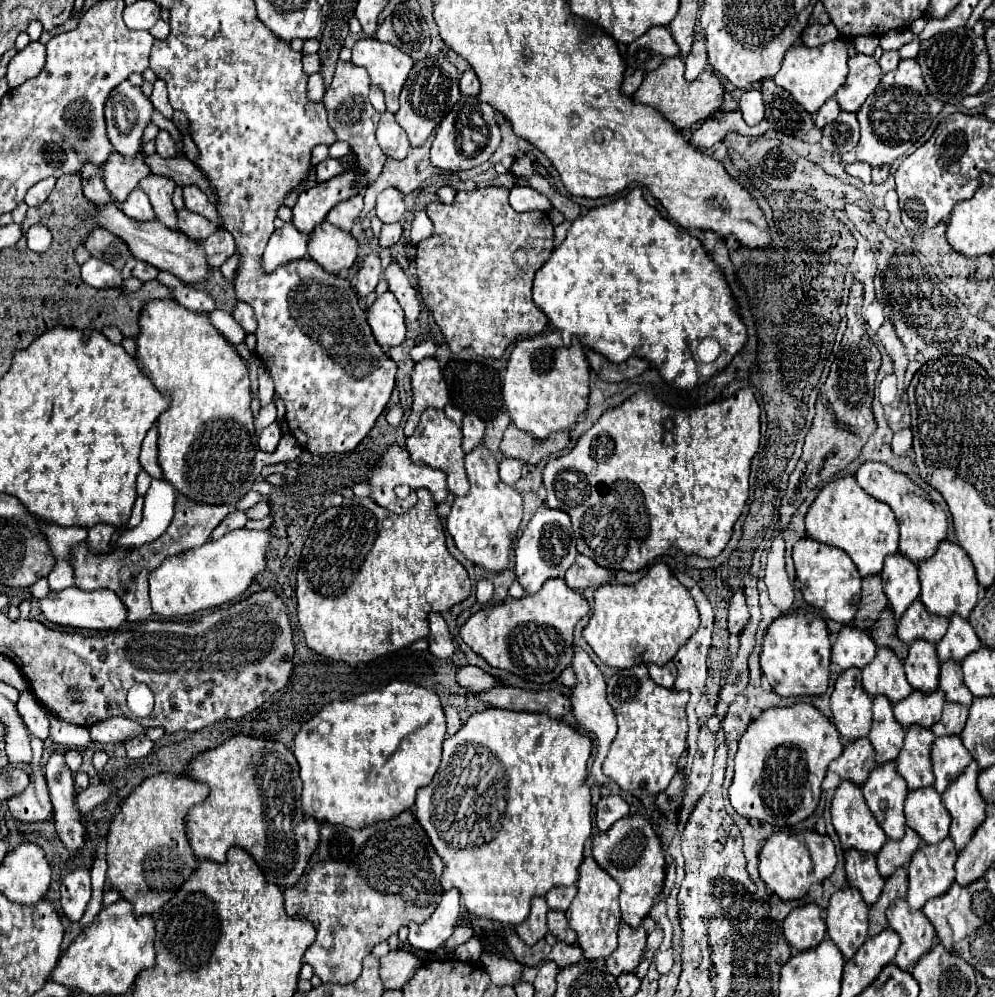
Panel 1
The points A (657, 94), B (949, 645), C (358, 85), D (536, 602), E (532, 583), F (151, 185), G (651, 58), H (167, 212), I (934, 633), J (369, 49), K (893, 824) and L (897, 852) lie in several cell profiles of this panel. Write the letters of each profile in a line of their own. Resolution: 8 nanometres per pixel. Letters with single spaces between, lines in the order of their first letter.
A
B
C
D
E
F H
G
I
J
K
L

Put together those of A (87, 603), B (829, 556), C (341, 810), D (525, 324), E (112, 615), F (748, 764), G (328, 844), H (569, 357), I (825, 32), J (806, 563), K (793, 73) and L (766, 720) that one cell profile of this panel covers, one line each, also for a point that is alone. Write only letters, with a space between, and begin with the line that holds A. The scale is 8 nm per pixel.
A E
B J
C
D
F L
G
H
I
K

